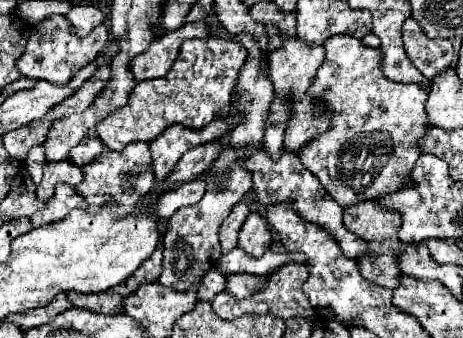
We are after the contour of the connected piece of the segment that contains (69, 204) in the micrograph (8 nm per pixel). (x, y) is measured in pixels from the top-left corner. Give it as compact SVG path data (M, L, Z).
M56 184L56 190L54 190L52 200L48 200L46 206L32 216L32 224L34 226L50 224L54 220L64 218L74 208L84 208L86 210L88 204L84 202L82 196L76 194L76 190L72 186L68 186L68 184Z

